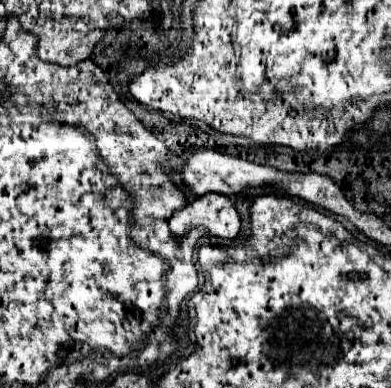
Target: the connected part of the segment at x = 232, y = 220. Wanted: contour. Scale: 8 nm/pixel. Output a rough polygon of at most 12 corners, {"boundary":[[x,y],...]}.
{"boundary":[[210,192],[176,210],[170,230],[182,238],[204,226],[236,240],[242,218],[228,196]]}

